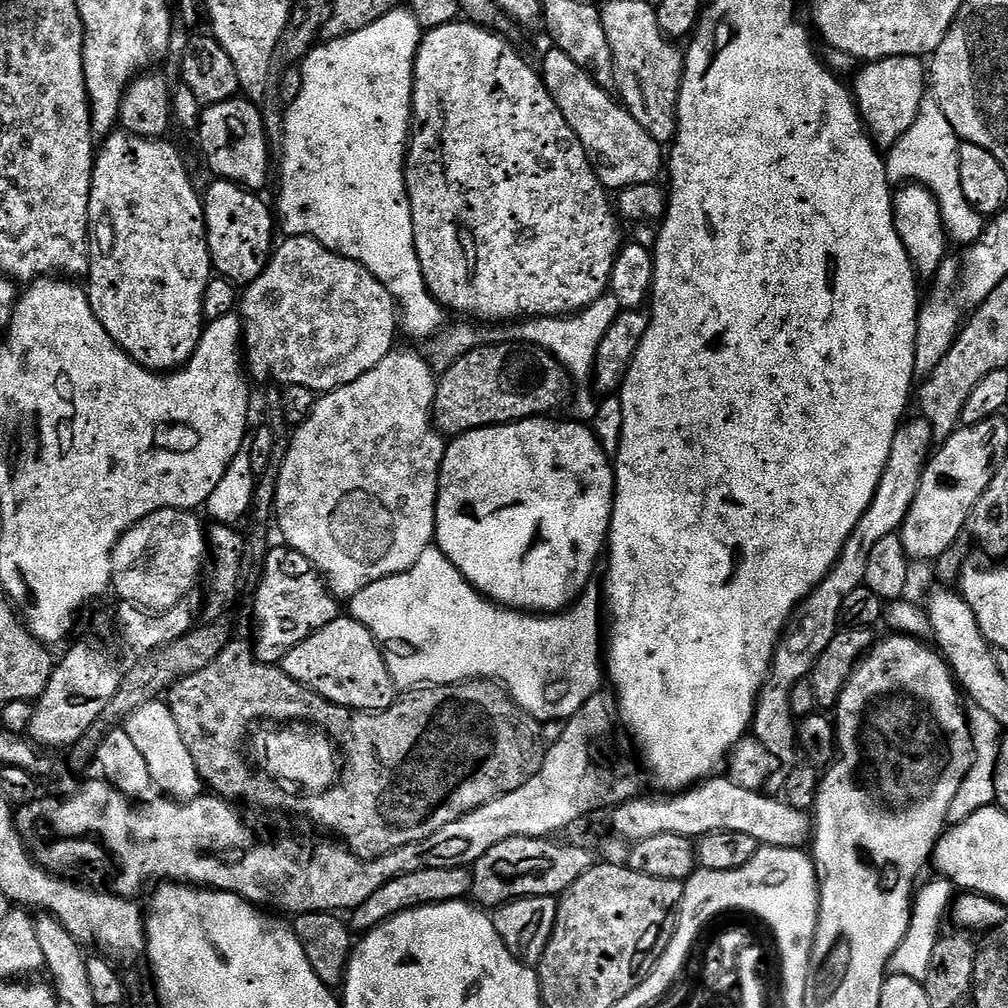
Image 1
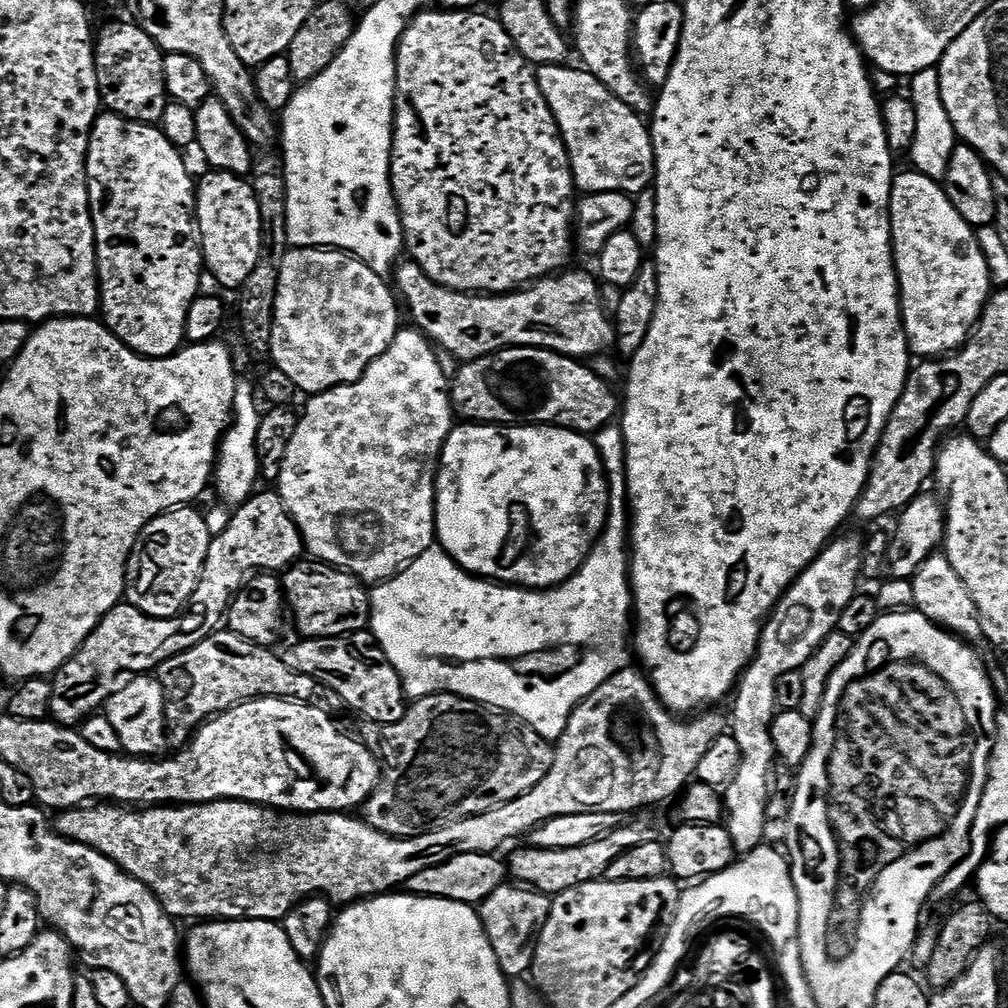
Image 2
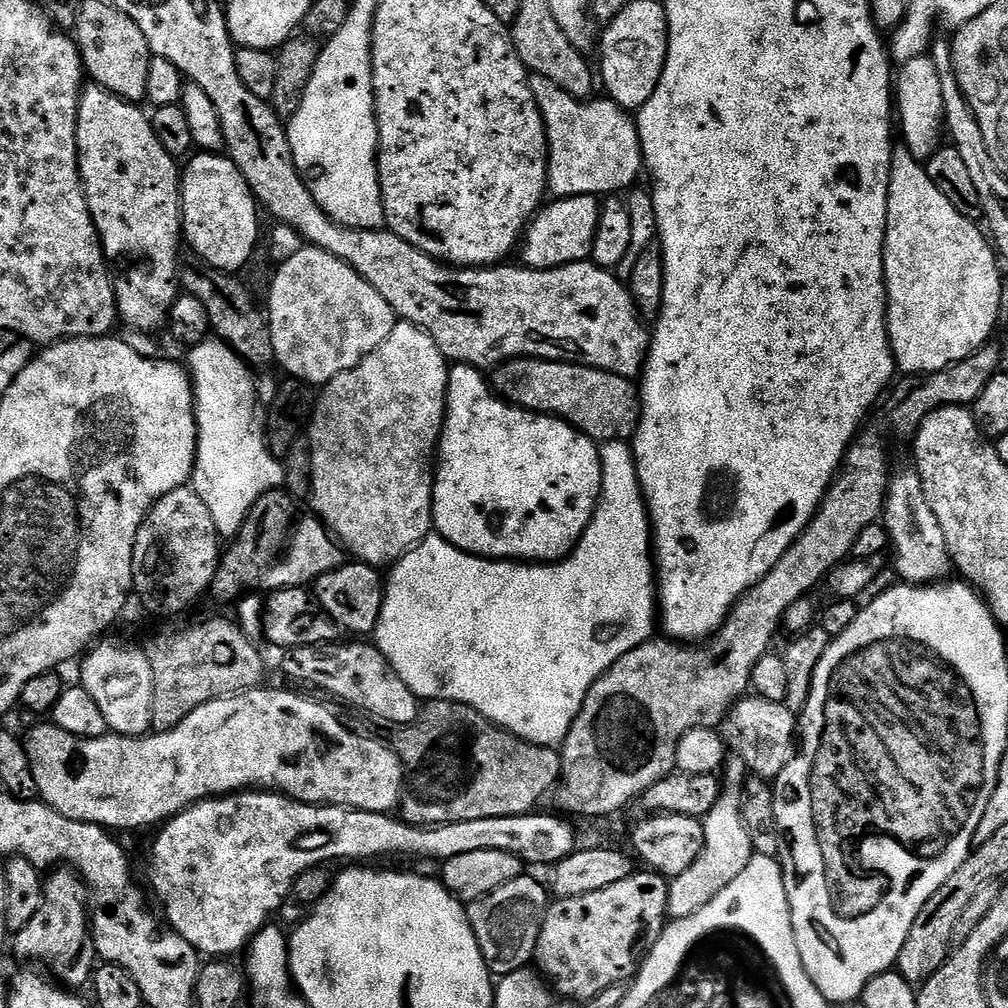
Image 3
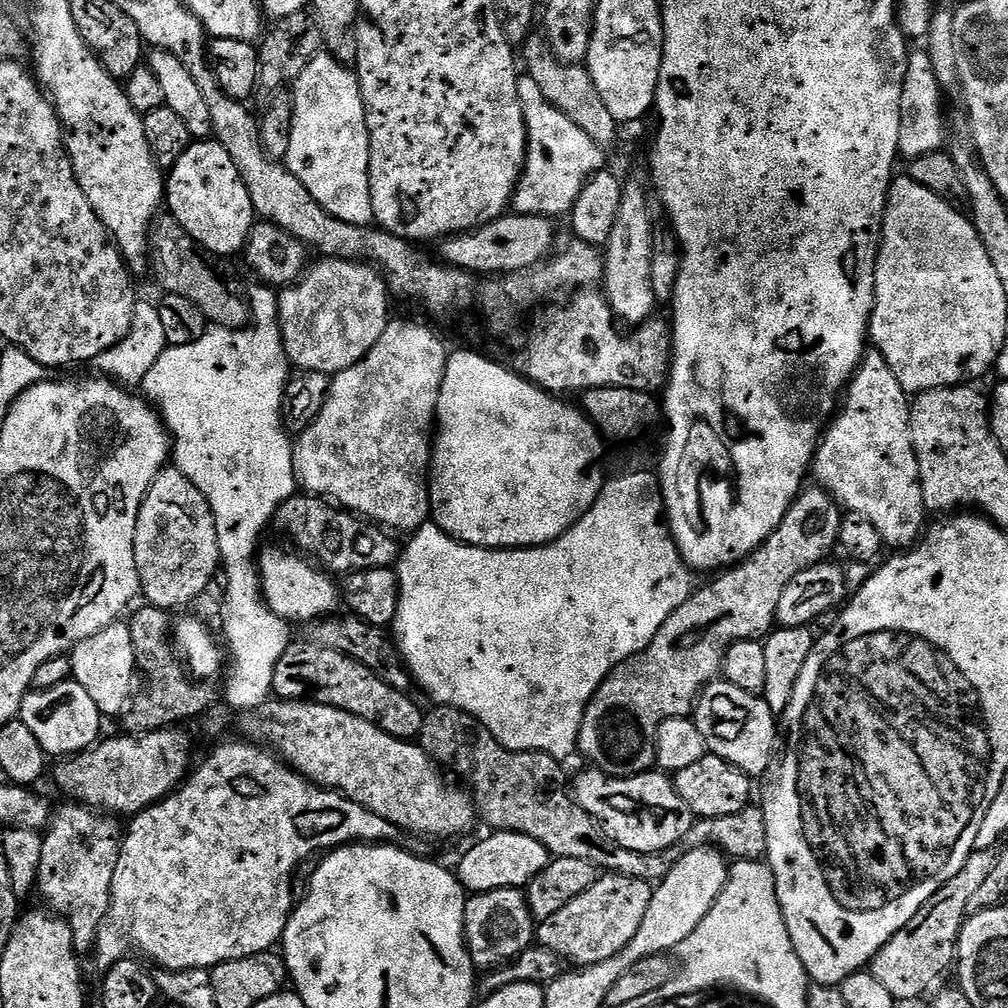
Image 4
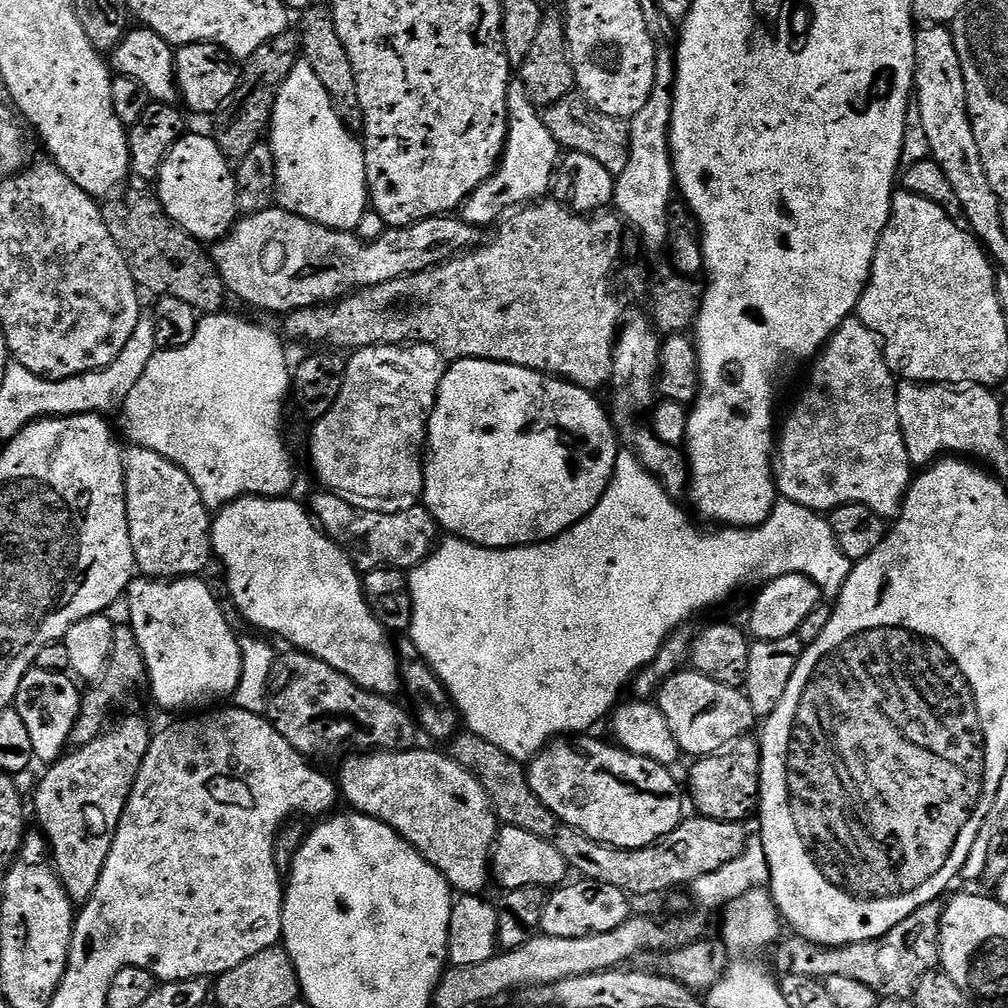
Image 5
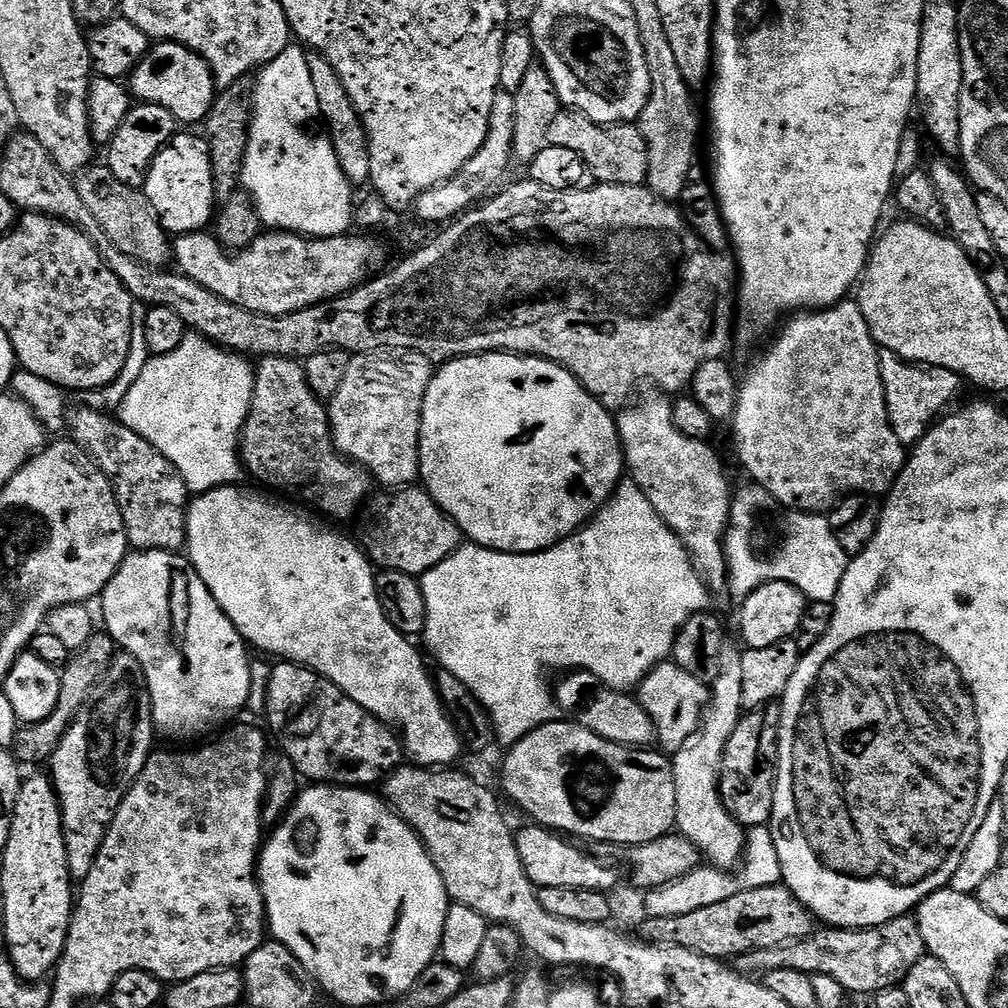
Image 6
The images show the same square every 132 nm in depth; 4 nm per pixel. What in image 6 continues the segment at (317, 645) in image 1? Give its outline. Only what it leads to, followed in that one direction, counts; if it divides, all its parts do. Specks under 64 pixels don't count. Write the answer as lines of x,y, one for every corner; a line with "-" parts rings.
280,662
273,667
265,706
270,732
272,727
271,735
274,740
276,735
277,742
284,747
283,755
292,761
305,781
337,786
376,786
401,767
405,759
404,745
389,725
383,724
374,713
358,706
354,698
330,682
327,676
320,676
314,669
305,668
303,664

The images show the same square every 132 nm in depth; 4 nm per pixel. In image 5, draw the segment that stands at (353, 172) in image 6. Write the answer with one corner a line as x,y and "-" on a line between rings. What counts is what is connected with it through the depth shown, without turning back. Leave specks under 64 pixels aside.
313,6
303,9
298,27
302,59
318,74
318,82
326,86
326,94
330,94
330,102
336,107
336,113
344,119
346,127
360,130
364,127
364,115
358,102
358,86
354,78
354,66
350,66
350,54
346,54
346,46
342,46
342,38
338,38
338,30
332,21
331,11
327,7

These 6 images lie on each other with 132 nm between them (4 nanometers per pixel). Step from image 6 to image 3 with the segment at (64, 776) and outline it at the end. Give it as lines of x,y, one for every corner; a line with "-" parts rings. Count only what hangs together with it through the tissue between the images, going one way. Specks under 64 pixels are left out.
68,866
57,867
45,879
44,901
38,914
30,918
30,926
14,936
14,952
16,948
17,954
24,960
41,960
45,964
43,967
52,968
51,975
69,990
80,990
83,984
85,987
98,967
96,947
92,941
89,900
88,885
79,871

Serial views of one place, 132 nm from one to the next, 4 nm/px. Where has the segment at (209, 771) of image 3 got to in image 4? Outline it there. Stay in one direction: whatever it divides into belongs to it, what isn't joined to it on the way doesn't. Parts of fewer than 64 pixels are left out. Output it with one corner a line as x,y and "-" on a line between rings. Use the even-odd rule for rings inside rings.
279,698
269,699
267,703
256,709
254,714
249,715
248,732
253,741
263,742
275,755
279,756
284,763
300,773
300,775
311,780
314,784
319,784
320,787
329,790
335,790
340,795
346,797
347,800
358,802
362,806
366,806
366,810
370,810
374,814
378,814
378,818
386,818
386,822
390,822
401,833
413,832
414,835
420,836
416,838
428,838
424,836
437,836
440,840
452,840
455,836
464,836
472,828
472,823
477,823
478,813
471,795
468,796
460,788
455,788
452,784
447,784
444,781
445,773
438,770
437,765
430,757
424,753
424,749
419,743
411,740
399,740
390,734
386,734
378,726
374,726
370,722
366,722
366,718
358,718
354,714
350,714
346,710
338,710
334,706
326,706
325,704
314,704
311,700
282,700
-
173,726
161,732
145,732
139,738
119,734
113,740
101,739
88,751
61,759
57,763
56,784
68,795
65,797
89,808
120,818
137,816
184,783
190,771
188,736
180,731
184,730

